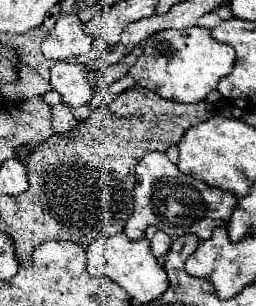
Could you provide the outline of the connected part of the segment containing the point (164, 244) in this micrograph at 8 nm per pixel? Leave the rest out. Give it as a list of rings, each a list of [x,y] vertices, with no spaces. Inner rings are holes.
[[[154,225],[146,229],[144,237],[150,241],[150,249],[152,249],[154,257],[162,259],[162,257],[164,257],[164,255],[170,251],[170,245],[172,245],[172,237],[170,237],[170,235],[166,235],[164,231],[156,229]]]

